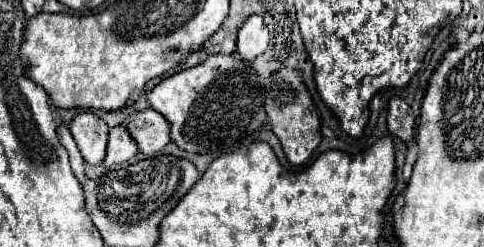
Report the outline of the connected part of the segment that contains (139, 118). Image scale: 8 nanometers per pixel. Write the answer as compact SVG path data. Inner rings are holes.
M145 109L131 113L125 119L125 127L133 141L137 143L139 151L145 155L159 153L169 141L169 121L157 113L155 109Z

